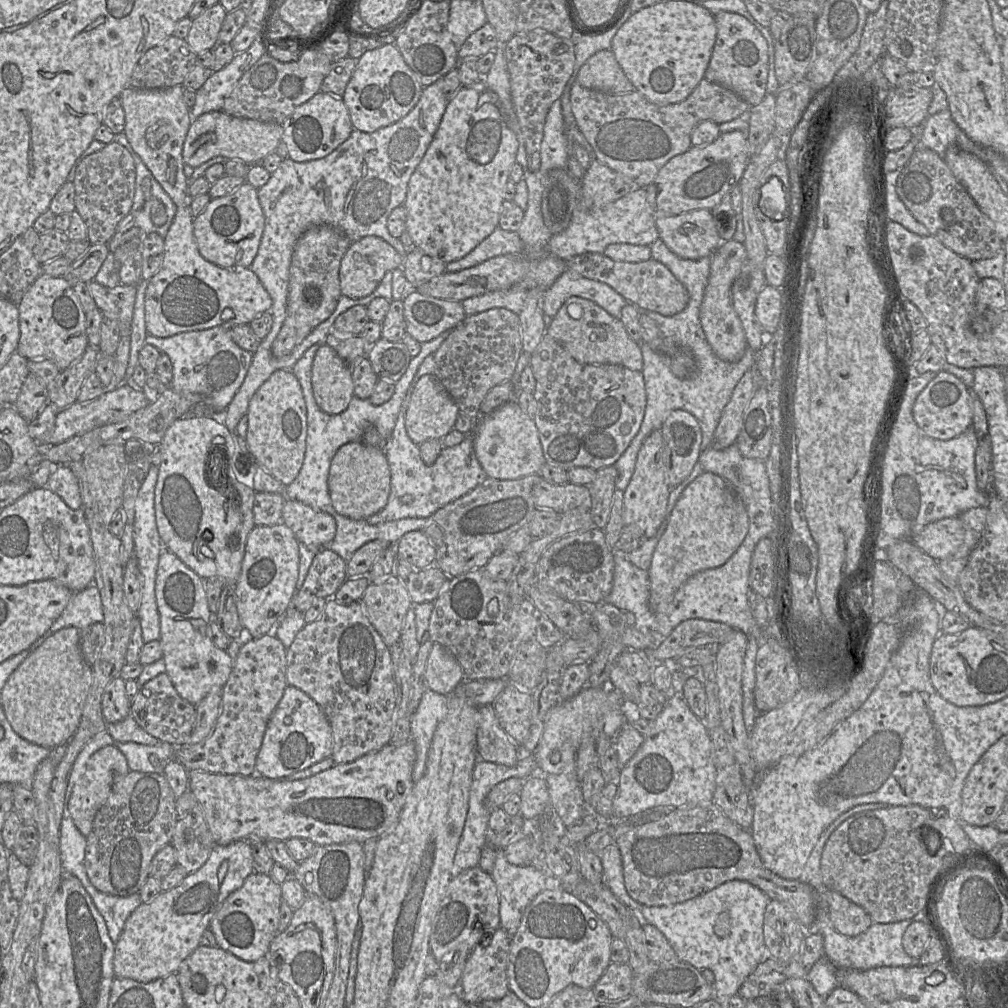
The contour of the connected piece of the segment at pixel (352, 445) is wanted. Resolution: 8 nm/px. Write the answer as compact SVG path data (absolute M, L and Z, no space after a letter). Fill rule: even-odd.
M350 442L335 453L329 470L328 489L336 512L352 520L365 520L381 511L390 495L391 473L381 449L363 442Z

